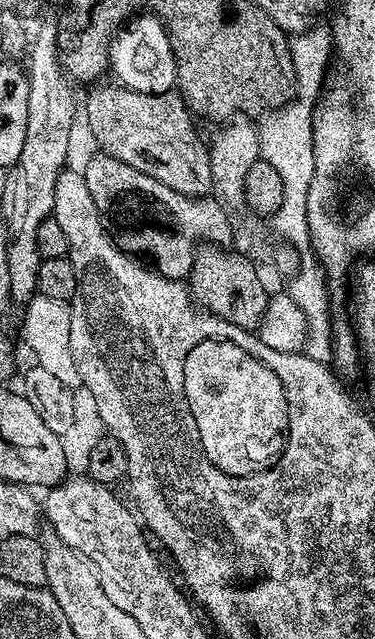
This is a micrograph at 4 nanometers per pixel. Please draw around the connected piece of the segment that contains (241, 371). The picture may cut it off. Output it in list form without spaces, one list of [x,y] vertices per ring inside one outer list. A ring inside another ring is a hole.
[[[220,337],[194,345],[184,362],[183,375],[184,393],[195,418],[200,445],[213,465],[229,476],[251,476],[272,467],[280,459],[289,431],[289,406],[282,382],[272,369],[232,340]]]

